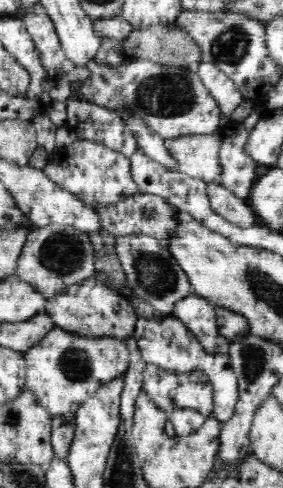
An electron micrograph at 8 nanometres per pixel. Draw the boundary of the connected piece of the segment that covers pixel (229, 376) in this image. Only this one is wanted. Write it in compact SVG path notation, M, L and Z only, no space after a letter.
M172 313L161 318L137 317L134 322L134 334L141 360L157 369L174 375L189 375L191 372L203 372L213 388L214 412L210 415L221 424L233 418L235 404L239 397L239 380L228 353L212 355L205 351L195 334Z

